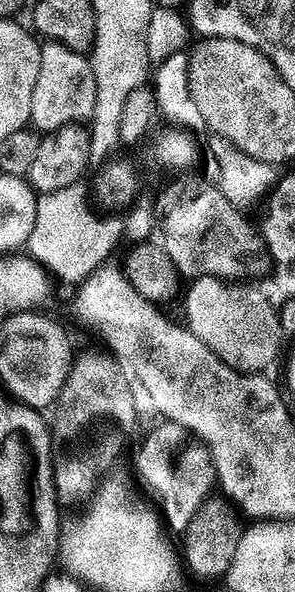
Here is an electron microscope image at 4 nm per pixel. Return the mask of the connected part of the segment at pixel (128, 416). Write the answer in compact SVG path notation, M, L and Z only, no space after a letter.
M89 354L76 359L73 369L69 371L69 379L65 381L63 408L71 408L71 404L75 404L75 416L81 422L89 422L89 418L95 418L97 422L113 418L117 420L117 426L123 432L136 431L139 424L137 398L133 395L133 386L129 383L128 376L121 371L122 363L114 357L108 357L103 354Z

